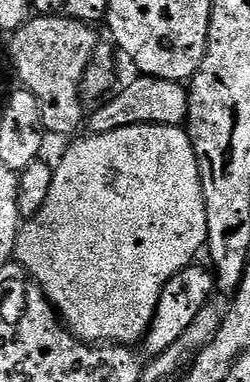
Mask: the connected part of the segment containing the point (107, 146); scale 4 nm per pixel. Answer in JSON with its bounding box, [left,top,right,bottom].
[17,126,207,344]

